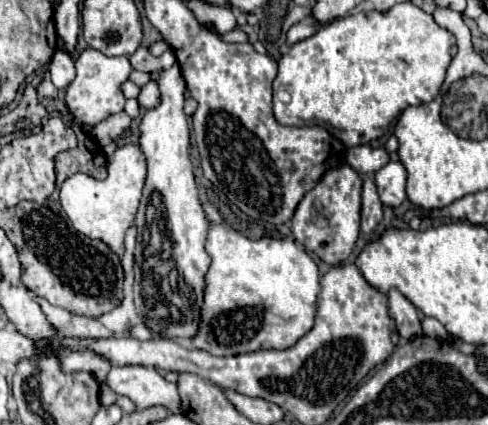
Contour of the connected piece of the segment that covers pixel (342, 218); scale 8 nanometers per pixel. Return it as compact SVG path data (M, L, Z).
M348 163L328 169L326 175L322 175L322 179L316 183L316 187L304 195L294 211L290 231L294 233L296 241L302 243L306 251L316 253L330 265L346 261L360 231L360 193L362 177Z

